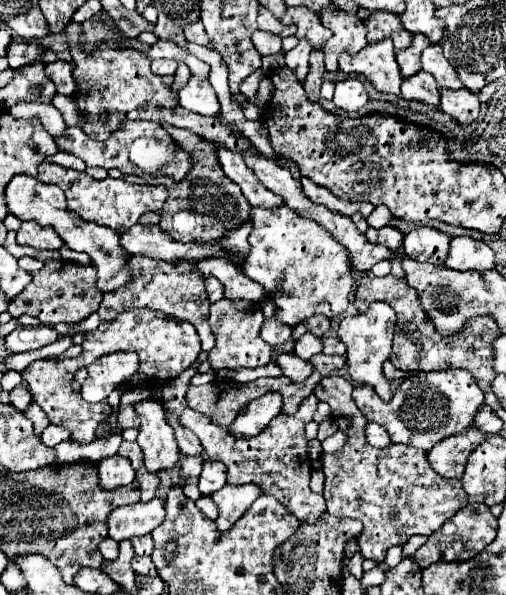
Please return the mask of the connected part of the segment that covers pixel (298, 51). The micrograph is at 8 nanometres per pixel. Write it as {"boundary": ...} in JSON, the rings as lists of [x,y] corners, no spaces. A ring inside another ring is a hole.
{"boundary":[[[300,40],[300,44],[294,50],[284,54],[286,56],[286,66],[296,74],[298,82],[302,82],[306,78],[306,74],[308,74],[308,54],[310,54],[310,50],[312,50],[310,42]]]}

